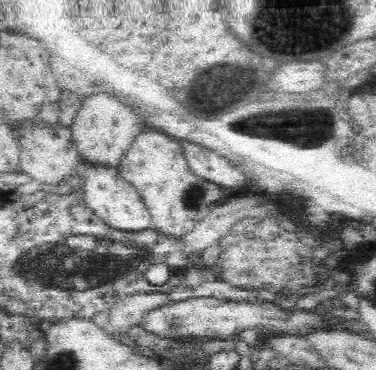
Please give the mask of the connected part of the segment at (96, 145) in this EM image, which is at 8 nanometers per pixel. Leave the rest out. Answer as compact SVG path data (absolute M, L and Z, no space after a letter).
M104 94L81 100L81 110L72 123L72 139L77 147L80 162L90 168L104 167L116 169L127 156L136 138L142 134L147 124L135 108L120 104Z

